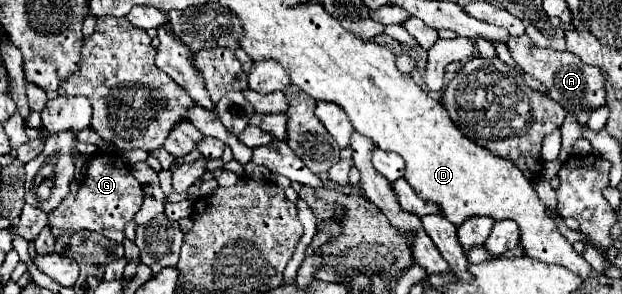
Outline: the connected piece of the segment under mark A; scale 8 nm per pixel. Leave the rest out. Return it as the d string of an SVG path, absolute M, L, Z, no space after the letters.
M527 35L509 37L507 49L525 73L547 85L549 97L559 101L561 105L591 105L593 109L599 109L605 103L605 77L601 69L583 63L575 53L535 47Z

